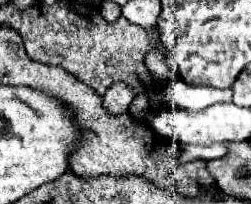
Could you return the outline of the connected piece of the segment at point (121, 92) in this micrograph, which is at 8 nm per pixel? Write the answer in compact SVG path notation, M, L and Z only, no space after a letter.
M116 82L112 84L106 94L104 94L104 104L110 112L114 114L122 114L122 112L128 112L130 104L134 100L134 92L130 86L126 86L124 82Z

